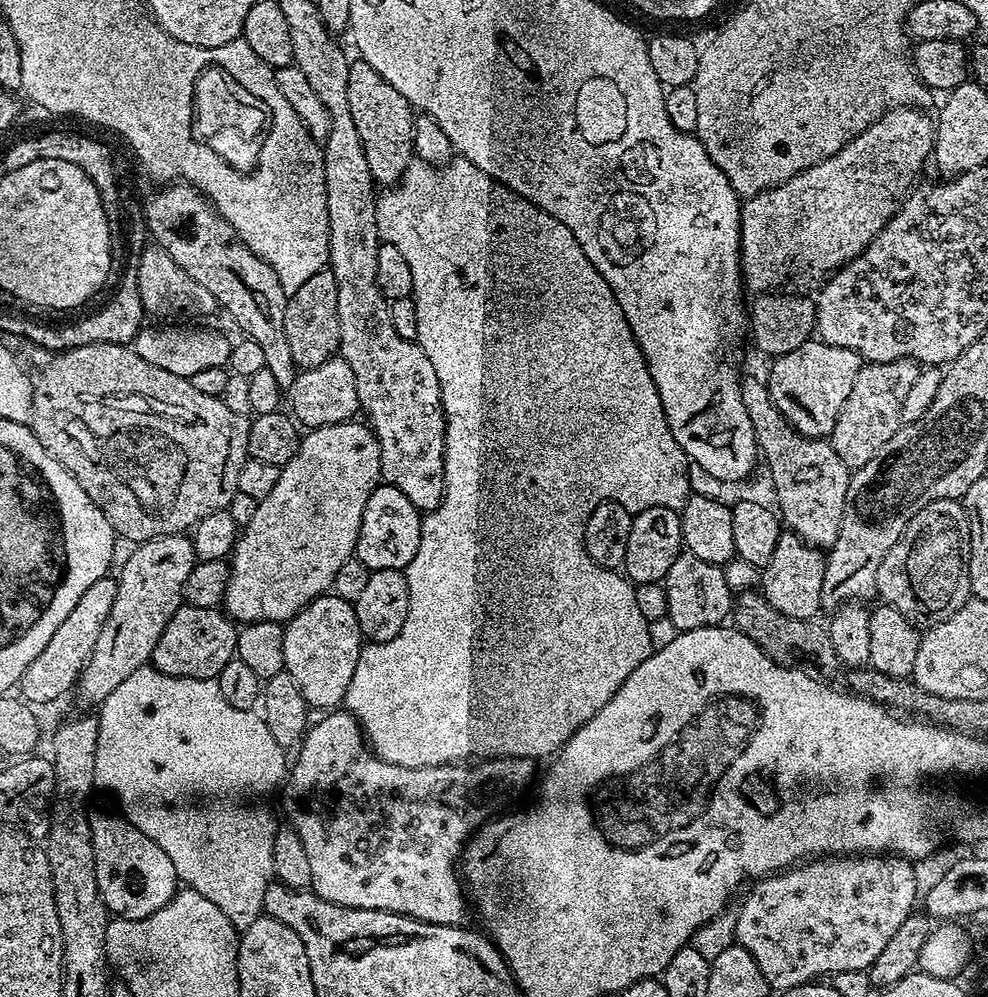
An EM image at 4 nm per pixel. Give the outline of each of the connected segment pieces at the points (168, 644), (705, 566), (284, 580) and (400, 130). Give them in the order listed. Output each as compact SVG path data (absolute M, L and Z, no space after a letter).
M185 603L166 622L166 630L162 630L162 638L152 651L151 667L163 676L215 678L222 666L235 657L237 631L237 625L219 607L199 608Z
M687 550L681 551L680 556L670 566L670 570L662 581L666 590L667 616L674 622L677 633L698 630L699 628L715 628L723 625L724 620L733 615L734 591L724 577L725 569L718 564L702 562Z
M349 422L347 424L327 424L321 428L313 428L301 439L298 446L298 454L294 454L294 458L290 458L290 462L282 465L280 477L274 490L270 490L270 494L266 494L266 498L262 498L256 505L254 510L254 518L250 518L250 522L239 533L236 546L232 549L230 557L230 567L228 570L228 585L224 591L222 608L225 613L233 621L239 622L241 625L253 624L255 620L279 620L287 622L292 617L298 615L311 600L325 595L333 587L335 575L338 570L342 569L347 560L353 559L356 550L356 539L358 538L358 530L362 522L362 510L366 510L366 498L370 498L370 494L376 489L377 484L381 483L380 478L380 447L376 441L376 434L372 431L367 423Z
M361 58L350 63L350 118L354 118L373 181L380 186L391 185L410 166L414 156L414 109L394 86L385 82L374 66Z

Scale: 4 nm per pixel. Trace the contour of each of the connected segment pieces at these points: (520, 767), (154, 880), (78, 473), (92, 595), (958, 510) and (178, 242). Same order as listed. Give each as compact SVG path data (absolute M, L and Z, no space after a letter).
M332 710L320 721L313 723L304 733L304 739L298 745L295 753L296 761L291 761L282 785L284 792L284 816L287 827L294 829L302 842L302 850L306 850L306 859L310 862L312 875L311 891L321 896L326 902L357 908L358 910L386 910L399 916L407 916L410 920L422 920L425 924L454 924L459 925L464 916L464 894L461 877L458 875L458 861L476 829L485 823L488 811L492 808L495 796L504 796L515 788L524 788L532 776L533 761L527 756L494 756L481 759L479 762L453 762L439 764L429 768L407 768L380 759L372 751L365 735L360 731L360 723L347 710Z
M123 815L104 816L101 820L98 818L92 820L92 841L94 842L94 858L96 859L96 877L98 878L98 890L100 896L104 899L104 905L107 906L109 913L113 917L126 920L141 920L166 906L176 897L178 891L178 881L174 862L170 862L170 857L166 855L166 850L158 846L142 830L138 830Z
M87 344L86 346L78 346L77 348L67 348L64 352L57 352L51 357L52 360L40 372L40 377L35 377L32 386L32 419L30 427L34 435L38 438L38 442L42 442L42 446L50 453L55 460L58 461L63 468L72 475L78 482L78 486L82 486L82 490L86 490L86 494L90 498L90 502L94 502L94 506L98 506L98 510L102 510L104 517L110 522L113 532L117 536L125 536L137 542L145 540L153 540L159 536L178 536L187 533L196 527L196 523L202 518L206 518L206 514L214 514L215 512L225 511L230 502L230 498L234 498L236 487L238 486L238 474L242 471L242 466L249 460L248 454L248 426L250 423L248 416L235 416L224 404L223 399L218 396L207 396L201 394L198 390L194 390L191 379L187 376L179 376L178 374L170 374L170 370L162 370L158 366L154 366L150 362L146 362L136 352L135 347L127 344Z
M111 575L98 578L98 582L93 582L86 589L86 594L78 598L74 610L66 614L58 630L54 630L50 642L46 642L46 650L42 650L42 654L38 654L38 658L34 658L34 662L30 662L30 666L26 666L22 674L18 692L29 705L52 704L75 689L84 663L90 658L94 645L98 642L98 634L102 634L102 626L106 626L106 618L110 618L114 598L118 598L118 586Z
M939 500L938 502L930 502L930 506L922 506L922 510L918 510L918 514L914 514L914 518L910 518L910 522L906 526L902 538L898 538L898 542L890 550L890 554L886 554L886 558L882 558L882 566L878 566L876 592L878 596L880 596L879 599L883 601L883 603L890 605L894 610L898 610L898 614L902 614L906 617L908 621L916 625L917 629L927 630L936 624L946 622L946 618L953 616L972 596L972 583L968 577L968 558L971 551L972 531L970 530L970 522L968 521L968 512L960 500Z
M174 182L169 186L164 186L161 188L164 188L161 190L161 192L156 192L152 197L149 198L149 200L145 199L143 201L146 228L150 233L150 236L150 231L152 231L152 236L154 239L156 239L153 241L155 241L159 247L164 248L166 250L166 254L170 254L170 258L174 258L174 262L178 262L178 266L182 266L182 270L186 270L186 274L190 274L190 278L194 278L194 282L198 282L198 286L206 286L206 290L210 290L210 294L214 299L216 299L217 305L219 305L221 309L225 308L225 310L228 311L230 315L232 315L233 322L236 323L242 331L244 331L241 333L243 333L247 339L258 342L258 346L262 346L262 354L266 354L266 362L264 363L264 367L268 368L271 373L274 374L275 381L278 382L278 386L281 388L281 390L292 389L298 375L298 369L296 363L294 362L294 354L290 354L290 344L286 342L284 311L288 305L289 293L286 293L282 290L282 282L278 282L278 274L274 274L274 270L268 263L266 263L266 261L255 256L254 253L251 252L251 250L245 244L243 244L243 242L241 242L239 236L236 235L236 232L233 230L233 228L228 225L218 213L216 213L216 209L208 203L207 199L205 199L205 197L201 195L199 191L197 191L197 189L193 188L186 182Z

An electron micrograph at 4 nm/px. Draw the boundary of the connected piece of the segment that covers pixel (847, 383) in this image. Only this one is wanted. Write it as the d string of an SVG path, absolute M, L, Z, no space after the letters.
M819 338L808 340L798 350L782 354L771 361L772 369L766 375L768 393L788 423L809 438L828 438L838 422L846 398L854 387L854 378L862 367L860 357L840 346L830 346Z

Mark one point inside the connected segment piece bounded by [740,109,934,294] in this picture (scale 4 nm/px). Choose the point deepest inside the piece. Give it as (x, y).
(817, 221)

